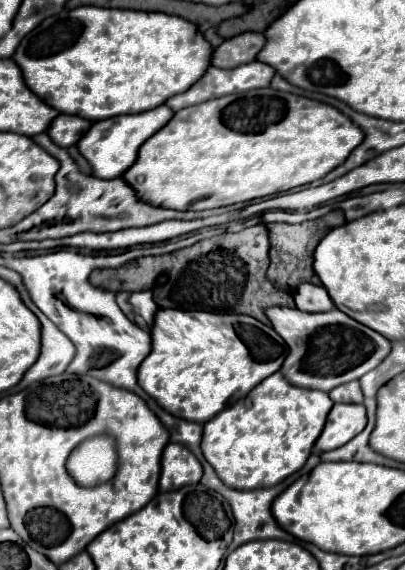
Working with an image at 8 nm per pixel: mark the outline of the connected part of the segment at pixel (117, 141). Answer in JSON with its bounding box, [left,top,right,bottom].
[77,105,173,179]

